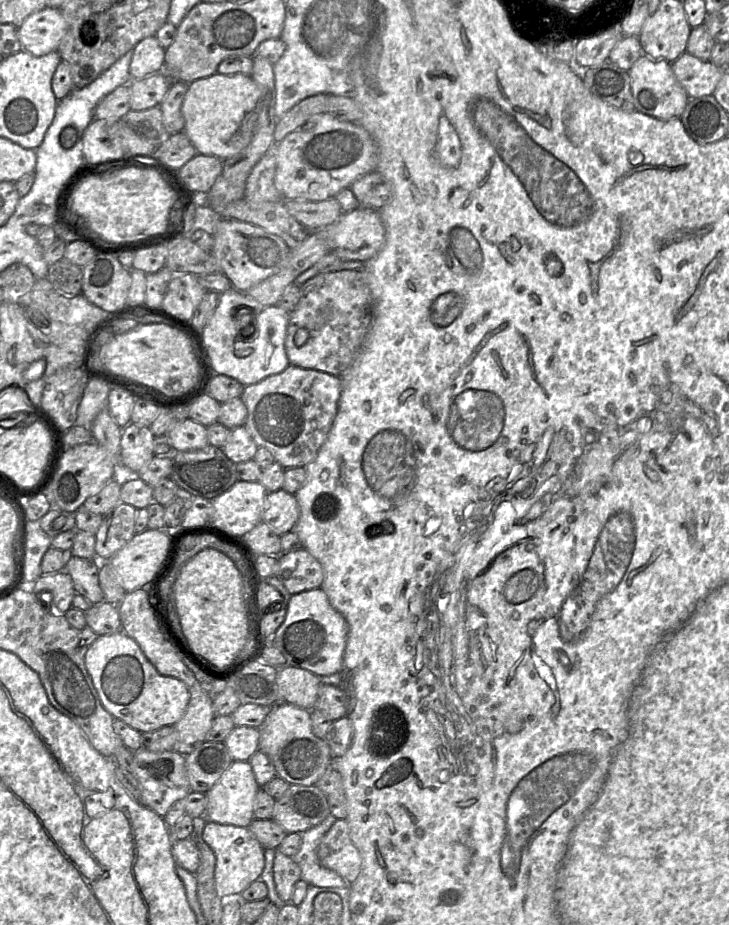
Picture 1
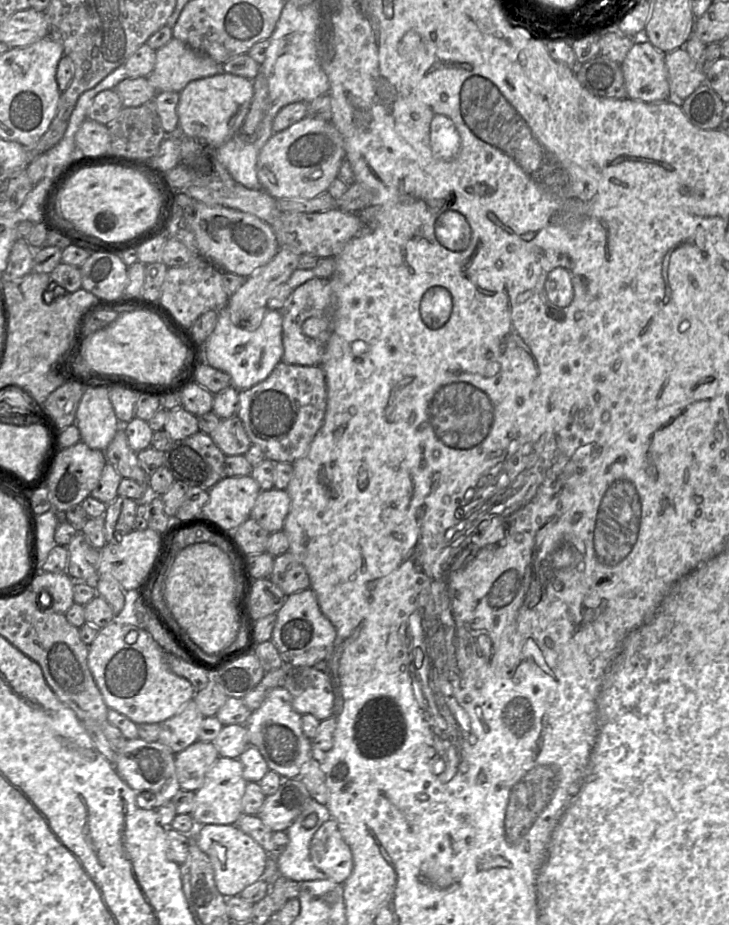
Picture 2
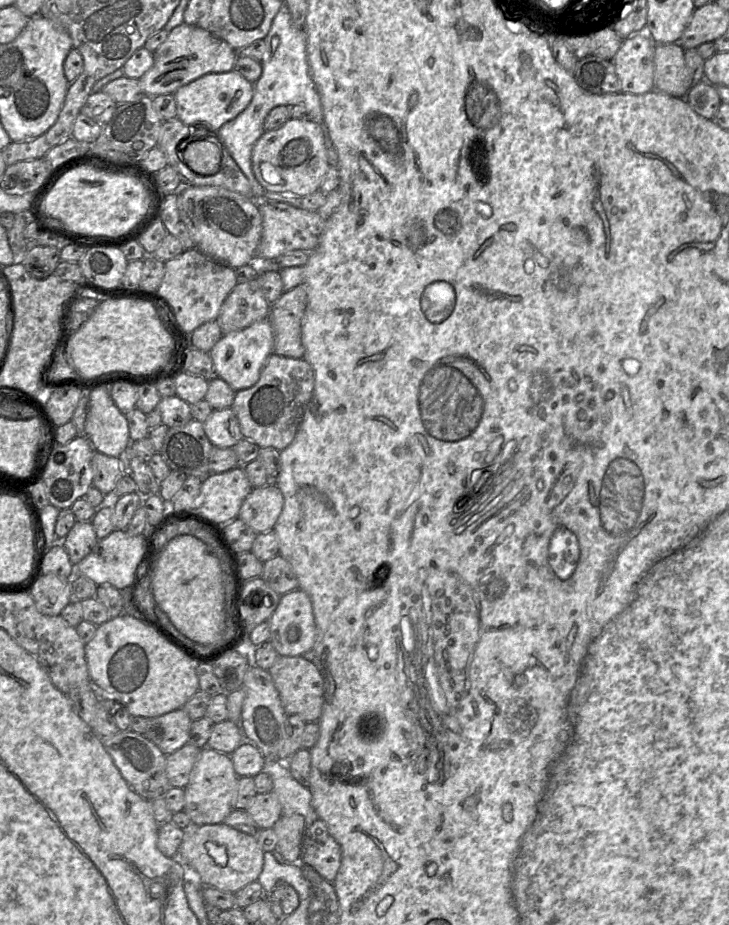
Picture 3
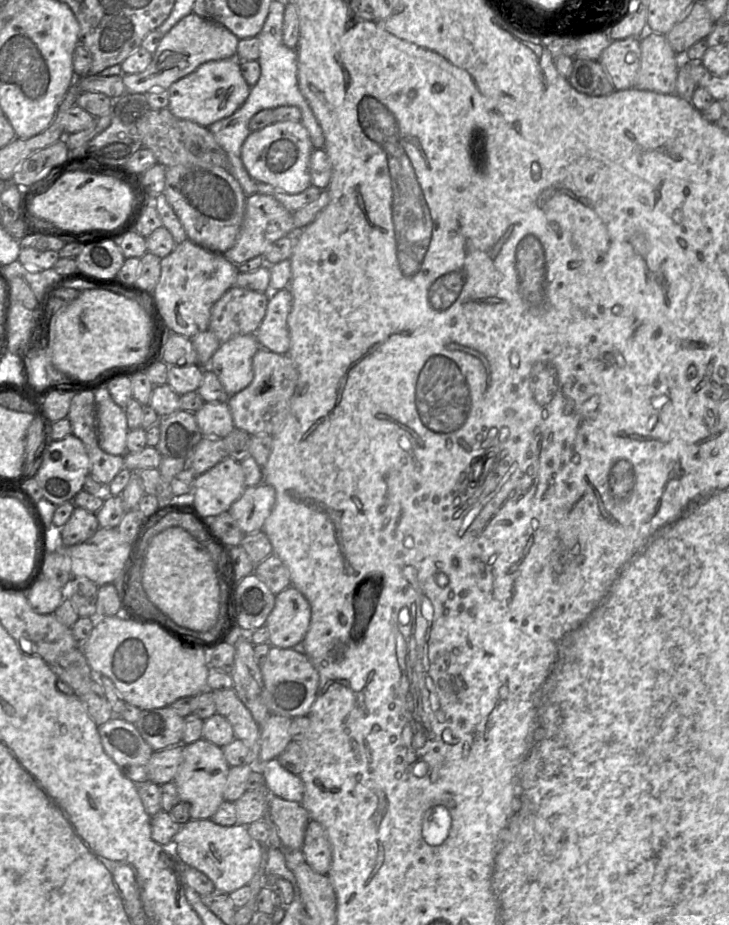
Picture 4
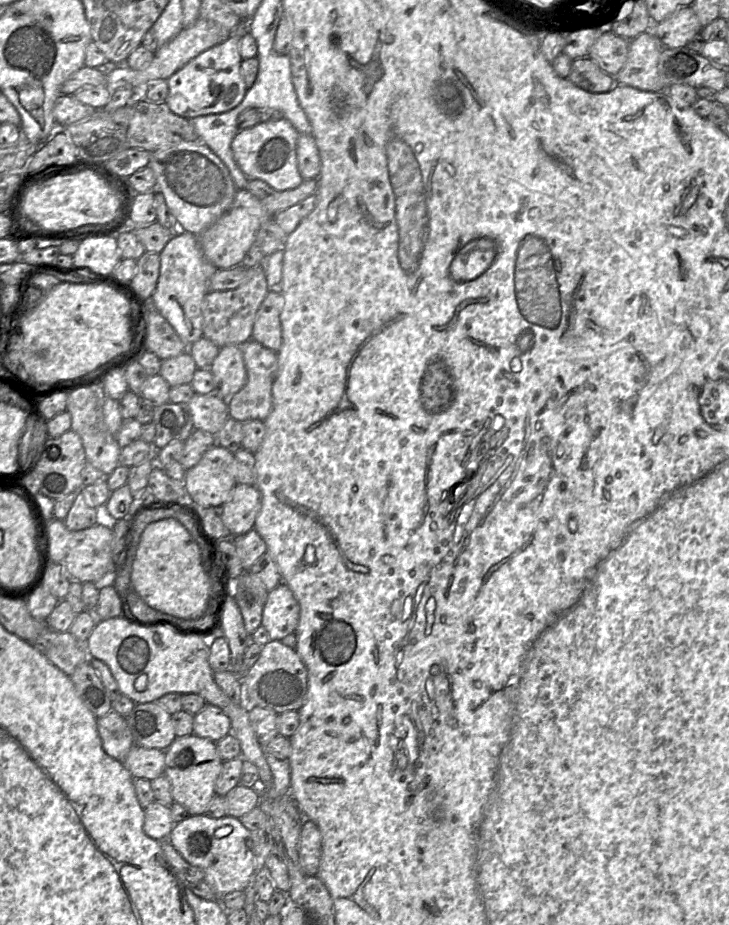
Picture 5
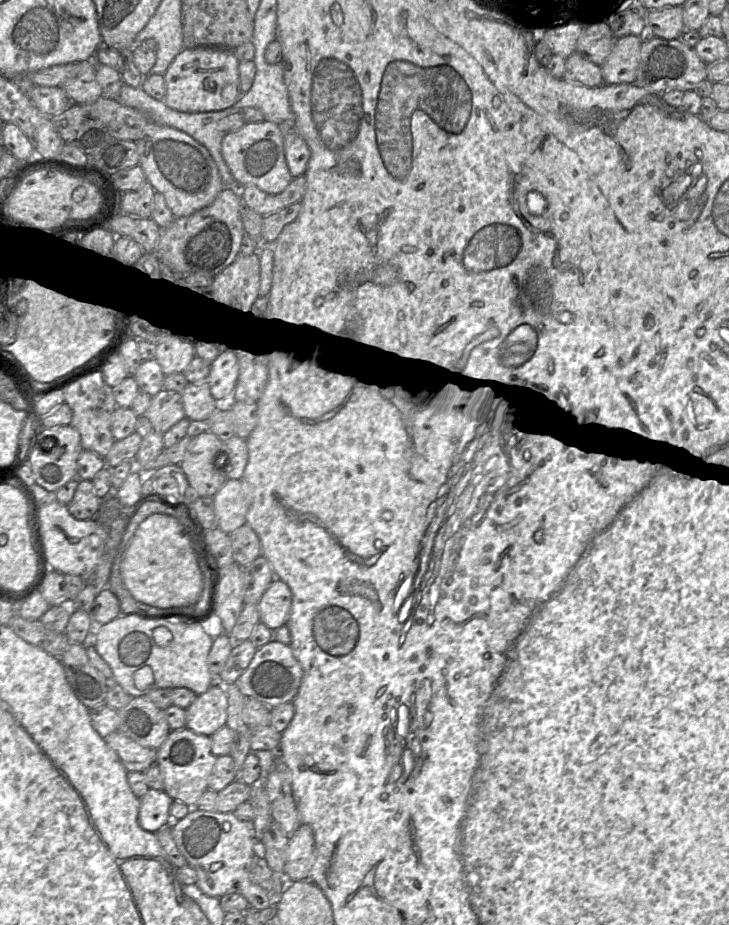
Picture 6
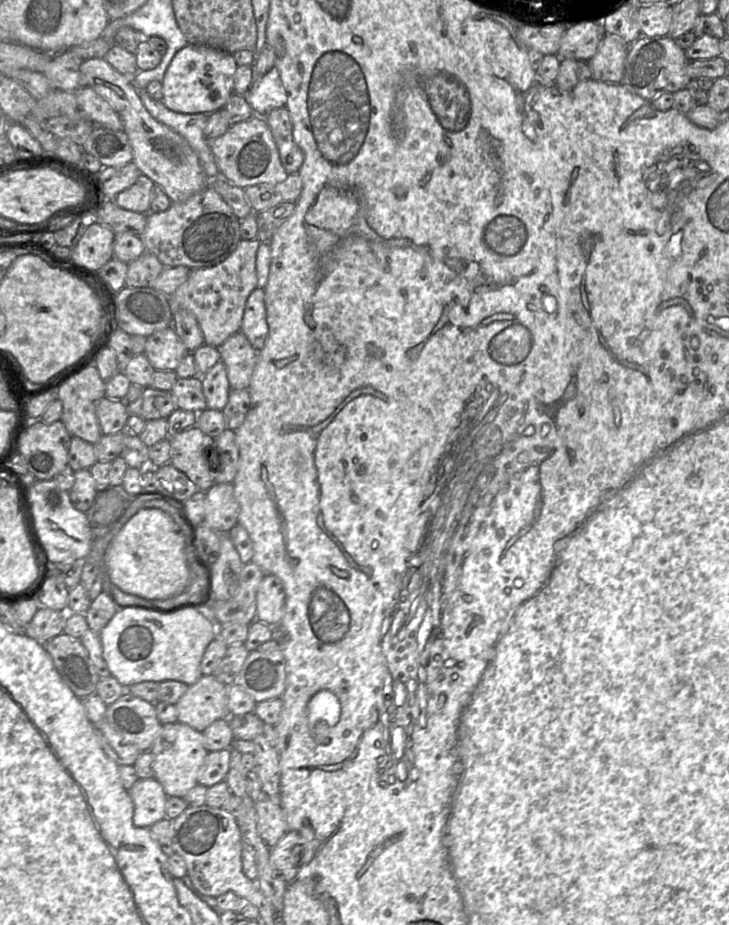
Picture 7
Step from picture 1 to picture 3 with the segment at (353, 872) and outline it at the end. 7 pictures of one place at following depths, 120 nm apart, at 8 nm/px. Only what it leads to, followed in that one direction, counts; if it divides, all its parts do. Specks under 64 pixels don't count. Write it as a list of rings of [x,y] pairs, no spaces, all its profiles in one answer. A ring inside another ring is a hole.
[[[318,818],[306,827],[301,852],[301,863],[313,867],[325,880],[333,882],[341,865],[342,852],[329,833],[326,823]]]

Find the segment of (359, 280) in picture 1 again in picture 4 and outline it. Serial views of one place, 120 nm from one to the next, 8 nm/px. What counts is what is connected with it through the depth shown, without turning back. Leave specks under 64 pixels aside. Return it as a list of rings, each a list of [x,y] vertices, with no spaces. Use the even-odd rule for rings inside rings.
[[[289,288],[270,291],[266,314],[254,334],[260,347],[278,354],[287,354],[290,349],[290,335],[287,318],[293,304]]]

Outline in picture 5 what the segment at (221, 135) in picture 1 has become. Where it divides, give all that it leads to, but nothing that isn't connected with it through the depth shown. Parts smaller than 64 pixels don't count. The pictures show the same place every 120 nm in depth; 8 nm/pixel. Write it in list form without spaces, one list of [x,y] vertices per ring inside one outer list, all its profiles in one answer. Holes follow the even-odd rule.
[[[242,19],[227,40],[203,51],[167,79],[168,96],[165,103],[173,113],[192,119],[230,111],[242,102],[247,88],[240,70],[243,59],[239,53],[239,43],[241,37],[249,32],[249,22],[250,19]]]

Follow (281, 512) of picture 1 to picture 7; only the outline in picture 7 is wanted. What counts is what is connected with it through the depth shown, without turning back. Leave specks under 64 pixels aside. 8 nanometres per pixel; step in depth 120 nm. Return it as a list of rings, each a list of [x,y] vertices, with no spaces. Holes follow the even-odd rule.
[[[214,483],[205,492],[204,524],[218,533],[228,533],[238,524],[239,504],[232,483]]]

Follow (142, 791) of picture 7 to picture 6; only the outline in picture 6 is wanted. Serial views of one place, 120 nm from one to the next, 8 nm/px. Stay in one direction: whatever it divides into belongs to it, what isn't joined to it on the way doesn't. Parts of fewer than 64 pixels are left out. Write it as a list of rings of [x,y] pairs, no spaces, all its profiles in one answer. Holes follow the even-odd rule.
[[[148,789],[140,798],[138,821],[142,829],[156,833],[171,825],[170,805],[173,799],[164,790]]]

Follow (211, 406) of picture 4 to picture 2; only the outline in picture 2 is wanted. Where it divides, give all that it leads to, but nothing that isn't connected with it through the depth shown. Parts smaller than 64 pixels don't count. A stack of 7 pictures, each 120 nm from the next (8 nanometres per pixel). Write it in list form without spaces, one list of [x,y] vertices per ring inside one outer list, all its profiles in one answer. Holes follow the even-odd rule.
[[[237,415],[221,419],[218,426],[209,435],[226,456],[244,455],[252,445]]]

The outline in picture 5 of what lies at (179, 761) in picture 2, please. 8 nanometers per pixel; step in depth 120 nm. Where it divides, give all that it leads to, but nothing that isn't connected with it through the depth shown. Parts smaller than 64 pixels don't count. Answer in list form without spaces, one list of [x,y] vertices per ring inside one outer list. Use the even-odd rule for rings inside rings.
[[[134,745],[124,757],[123,764],[134,779],[153,780],[164,774],[165,750]]]

